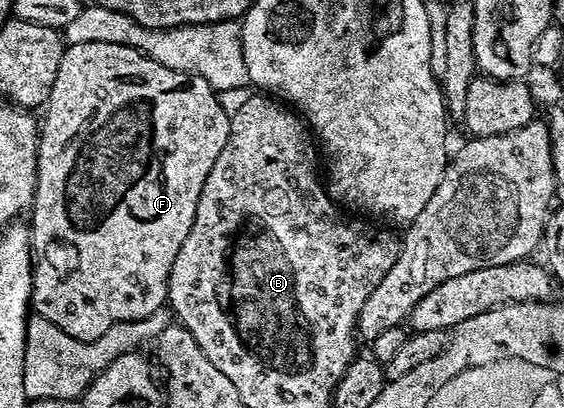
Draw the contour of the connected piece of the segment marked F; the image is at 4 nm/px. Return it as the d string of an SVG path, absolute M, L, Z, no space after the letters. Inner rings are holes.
M73 44L64 50L61 65L57 68L57 81L53 81L53 89L42 112L43 119L41 115L35 197L29 208L29 226L33 277L31 306L36 312L46 313L45 318L69 337L84 341L96 339L117 323L133 323L136 319L147 319L152 311L160 310L167 303L167 278L171 266L185 237L189 237L205 177L209 177L209 169L213 169L213 161L217 161L221 149L225 149L225 141L231 132L231 115L219 104L218 98L220 99L220 96L205 77L166 68L153 57L129 45Z

